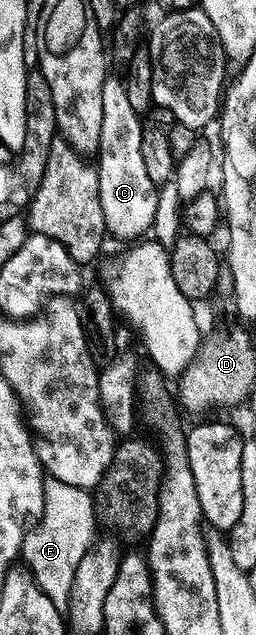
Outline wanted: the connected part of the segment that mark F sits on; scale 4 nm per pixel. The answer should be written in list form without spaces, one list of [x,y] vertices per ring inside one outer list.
[[[46,477],[43,484],[43,516],[26,533],[25,539],[21,541],[20,561],[24,569],[29,572],[33,583],[55,604],[55,608],[64,611],[69,604],[71,586],[75,580],[75,568],[79,568],[79,560],[83,560],[83,552],[87,552],[89,545],[93,543],[98,533],[99,515],[95,505],[95,498],[92,493],[83,488],[75,488],[75,484],[63,484],[63,480]]]

